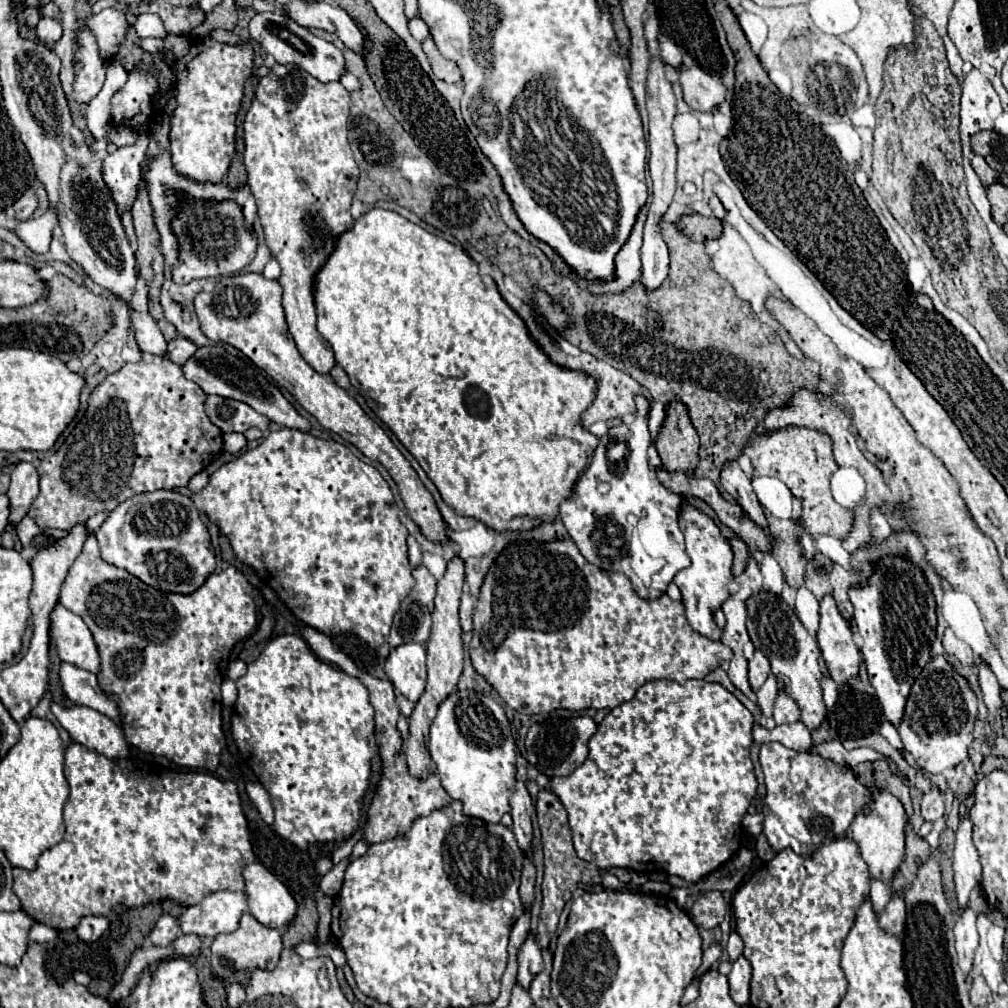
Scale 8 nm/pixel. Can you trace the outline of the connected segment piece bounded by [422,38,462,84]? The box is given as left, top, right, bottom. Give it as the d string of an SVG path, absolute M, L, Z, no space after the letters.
M426 38L422 42L422 48L424 48L424 52L426 52L426 56L428 56L430 64L432 64L432 70L436 74L436 78L440 78L440 80L444 80L448 84L462 82L462 76L460 76L458 66L454 62L448 62L446 58L440 56L440 52L436 50L436 44L432 42L432 38Z

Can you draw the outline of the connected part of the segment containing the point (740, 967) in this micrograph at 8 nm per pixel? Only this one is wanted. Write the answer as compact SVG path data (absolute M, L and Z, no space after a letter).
M740 956L734 964L732 964L732 972L730 972L730 994L734 998L736 1004L744 1006L750 1000L750 980L752 980L752 966L750 962Z

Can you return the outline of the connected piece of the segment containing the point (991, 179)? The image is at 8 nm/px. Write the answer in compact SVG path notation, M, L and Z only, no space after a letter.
M974 156L974 158L972 158L972 168L974 168L974 172L982 178L982 182L984 182L986 186L990 186L990 184L994 184L994 182L998 180L998 174L984 162L982 156Z

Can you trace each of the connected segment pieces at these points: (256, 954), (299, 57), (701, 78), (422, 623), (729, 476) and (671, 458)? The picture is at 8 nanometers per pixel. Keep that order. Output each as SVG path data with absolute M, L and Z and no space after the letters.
M244 912L240 918L240 926L236 932L230 934L218 934L212 942L212 970L216 976L224 978L226 982L248 982L248 974L254 968L270 968L276 966L276 962L280 960L280 952L282 952L282 932L278 928L268 928L260 922L256 922L256 918L252 918L252 914Z
M278 12L256 14L250 20L250 36L252 36L252 40L260 42L262 50L272 54L276 58L276 62L296 64L324 84L326 82L338 82L346 74L344 56L332 42L314 36L310 30L304 30L302 26L296 26L296 22L288 22L288 18L284 18Z
M682 66L678 70L684 102L698 112L714 112L726 98L726 86L700 68Z
M426 566L412 570L416 586L400 606L400 622L396 628L402 642L426 644L430 638L430 614L434 608L436 596L436 578L428 572Z
M730 462L728 466L724 466L722 470L722 478L720 478L722 486L728 490L730 496L736 498L736 502L744 508L744 512L750 516L752 522L756 522L758 528L766 530L768 528L768 520L766 514L762 510L762 504L758 502L758 496L752 490L752 482L750 478L740 470L738 462Z
M674 400L666 408L664 424L654 442L662 464L672 472L690 472L698 464L698 434L692 426L688 406Z

